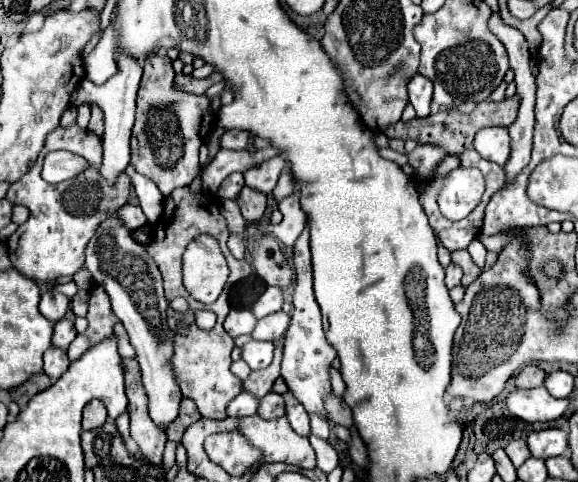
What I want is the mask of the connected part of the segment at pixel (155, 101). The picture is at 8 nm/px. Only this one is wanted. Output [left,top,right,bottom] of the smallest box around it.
[132,53,214,197]

